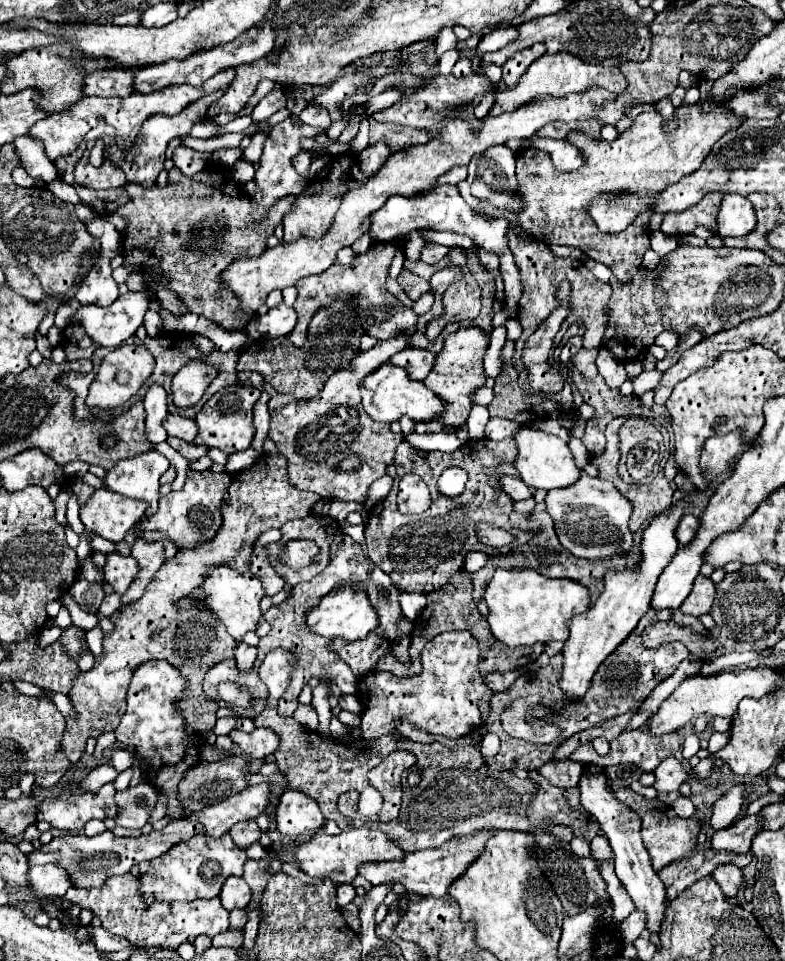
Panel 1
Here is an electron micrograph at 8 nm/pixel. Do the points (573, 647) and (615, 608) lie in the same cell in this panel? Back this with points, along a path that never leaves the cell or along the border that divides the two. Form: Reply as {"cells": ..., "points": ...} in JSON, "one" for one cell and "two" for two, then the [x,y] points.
{"cells":"one","points":[[592,624]]}

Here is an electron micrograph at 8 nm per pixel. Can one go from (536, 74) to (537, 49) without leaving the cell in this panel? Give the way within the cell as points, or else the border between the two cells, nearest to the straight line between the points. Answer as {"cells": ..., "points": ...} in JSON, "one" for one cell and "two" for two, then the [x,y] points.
{"cells":"two","points":[[502,86],[514,88],[518,84],[519,79],[526,73],[526,70],[540,56],[547,53]]}

